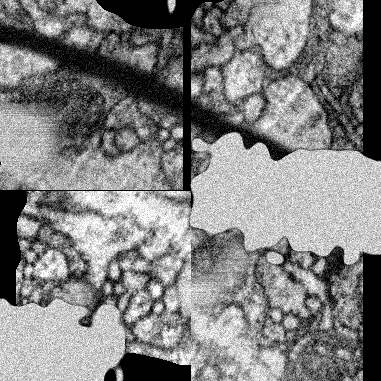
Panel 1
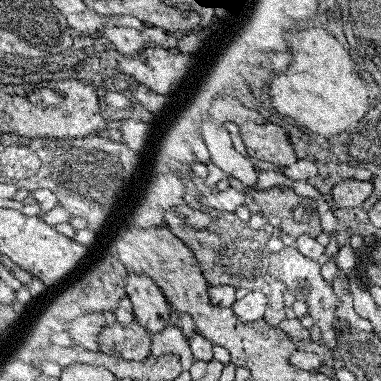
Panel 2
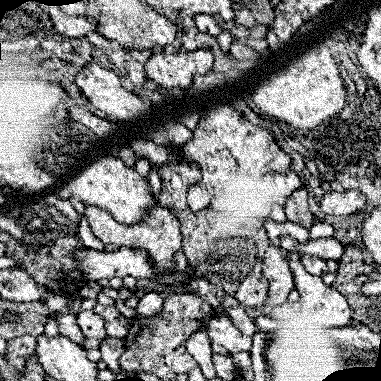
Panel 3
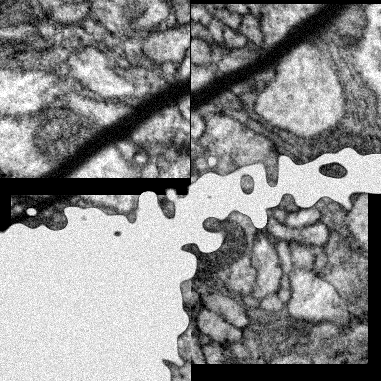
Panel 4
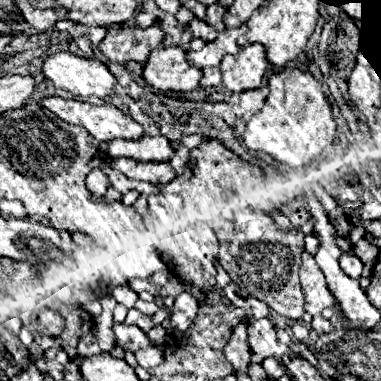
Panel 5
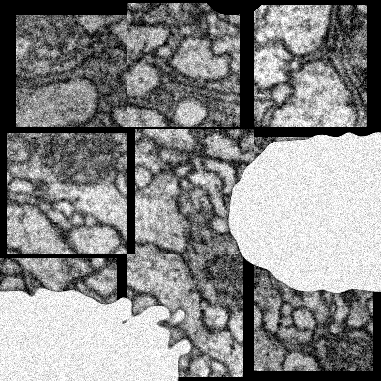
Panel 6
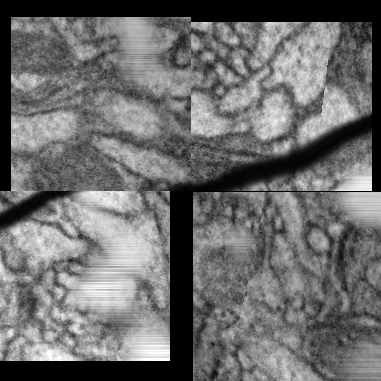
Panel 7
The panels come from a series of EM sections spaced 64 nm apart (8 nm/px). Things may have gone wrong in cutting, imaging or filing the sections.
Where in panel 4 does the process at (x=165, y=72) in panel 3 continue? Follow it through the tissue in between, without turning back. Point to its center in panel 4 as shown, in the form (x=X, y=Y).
(x=171, y=46)

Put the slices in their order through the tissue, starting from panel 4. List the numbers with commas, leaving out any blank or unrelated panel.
4, 3, 5, 7, 1, 6, 2

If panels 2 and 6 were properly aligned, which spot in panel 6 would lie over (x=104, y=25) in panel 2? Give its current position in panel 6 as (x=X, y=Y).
(x=109, y=20)

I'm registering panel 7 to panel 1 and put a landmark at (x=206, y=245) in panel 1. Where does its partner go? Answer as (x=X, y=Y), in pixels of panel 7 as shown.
(x=217, y=254)

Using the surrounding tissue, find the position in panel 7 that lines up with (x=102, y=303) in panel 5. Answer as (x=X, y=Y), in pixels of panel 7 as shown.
(x=41, y=284)

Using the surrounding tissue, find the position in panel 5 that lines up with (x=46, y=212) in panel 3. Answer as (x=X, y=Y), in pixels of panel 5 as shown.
(x=27, y=237)

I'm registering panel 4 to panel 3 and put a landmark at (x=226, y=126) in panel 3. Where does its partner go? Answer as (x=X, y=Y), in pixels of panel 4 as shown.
(x=228, y=134)

